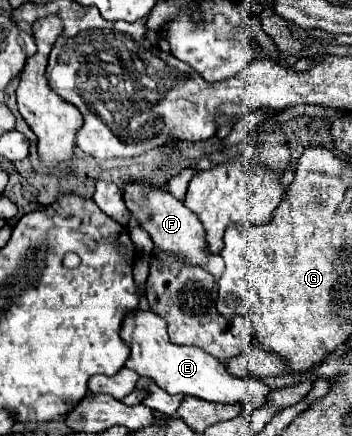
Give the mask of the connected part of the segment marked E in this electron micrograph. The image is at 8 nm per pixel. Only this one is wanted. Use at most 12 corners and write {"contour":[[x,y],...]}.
{"contour":[[158,314],[128,316],[126,368],[168,394],[256,410],[270,388],[172,344]]}

